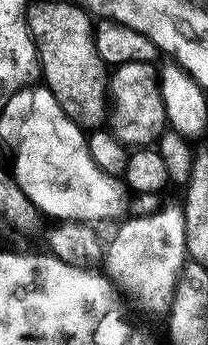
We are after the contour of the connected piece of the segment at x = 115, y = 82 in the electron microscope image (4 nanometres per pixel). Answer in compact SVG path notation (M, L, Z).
M154 62L121 63L110 72L109 93L113 102L113 119L115 115L113 134L122 143L151 145L168 130L161 75L155 66Z

